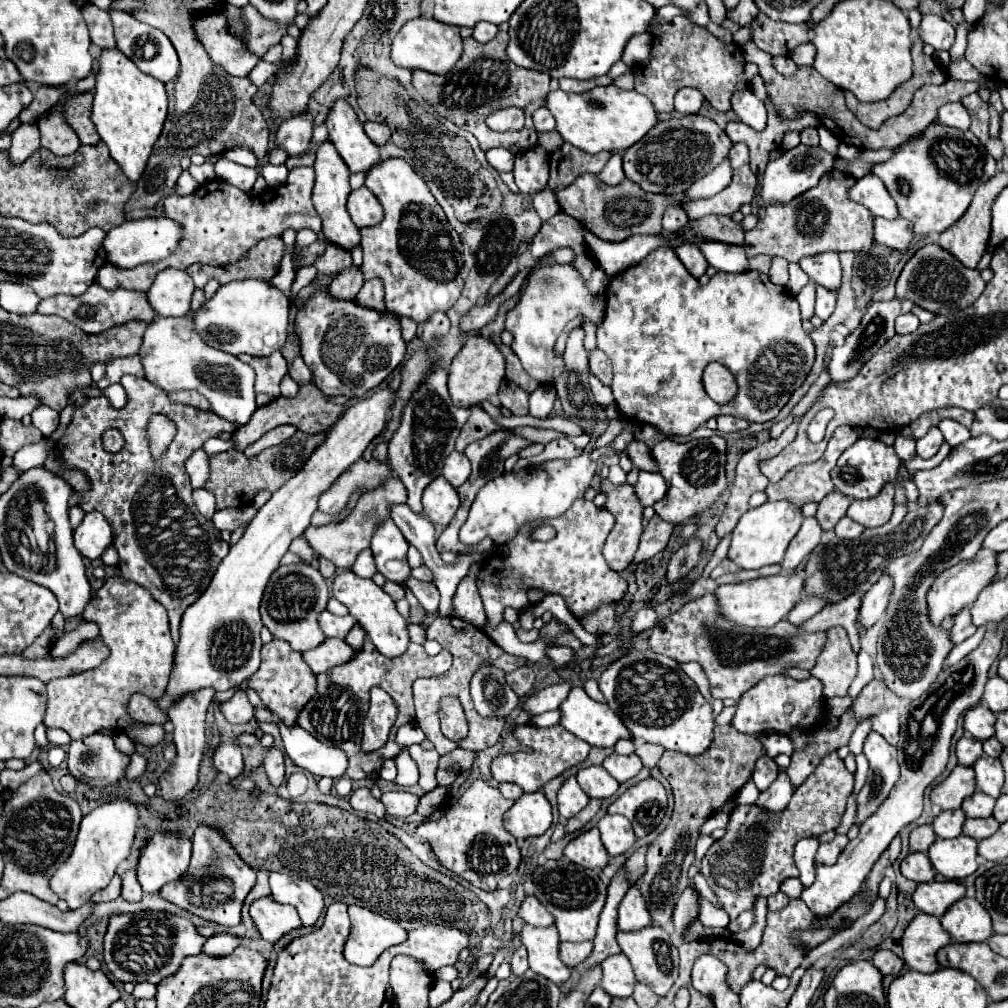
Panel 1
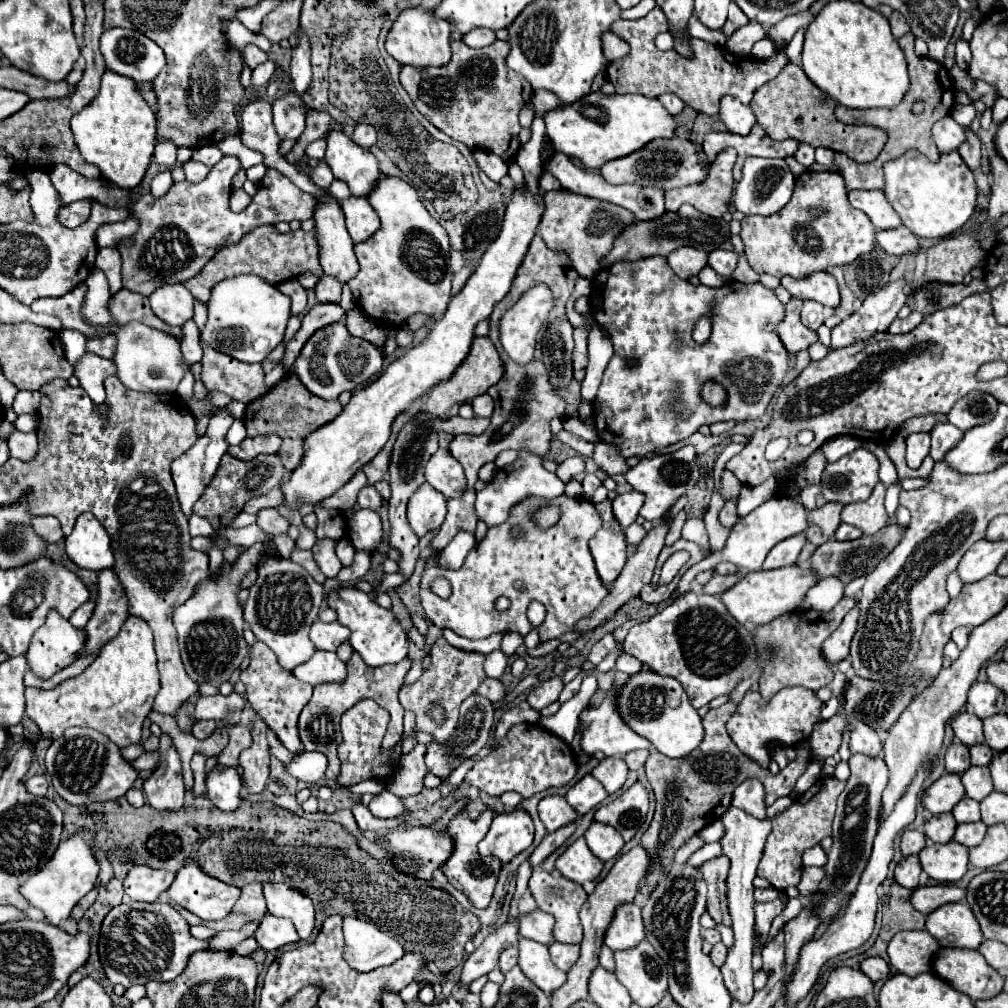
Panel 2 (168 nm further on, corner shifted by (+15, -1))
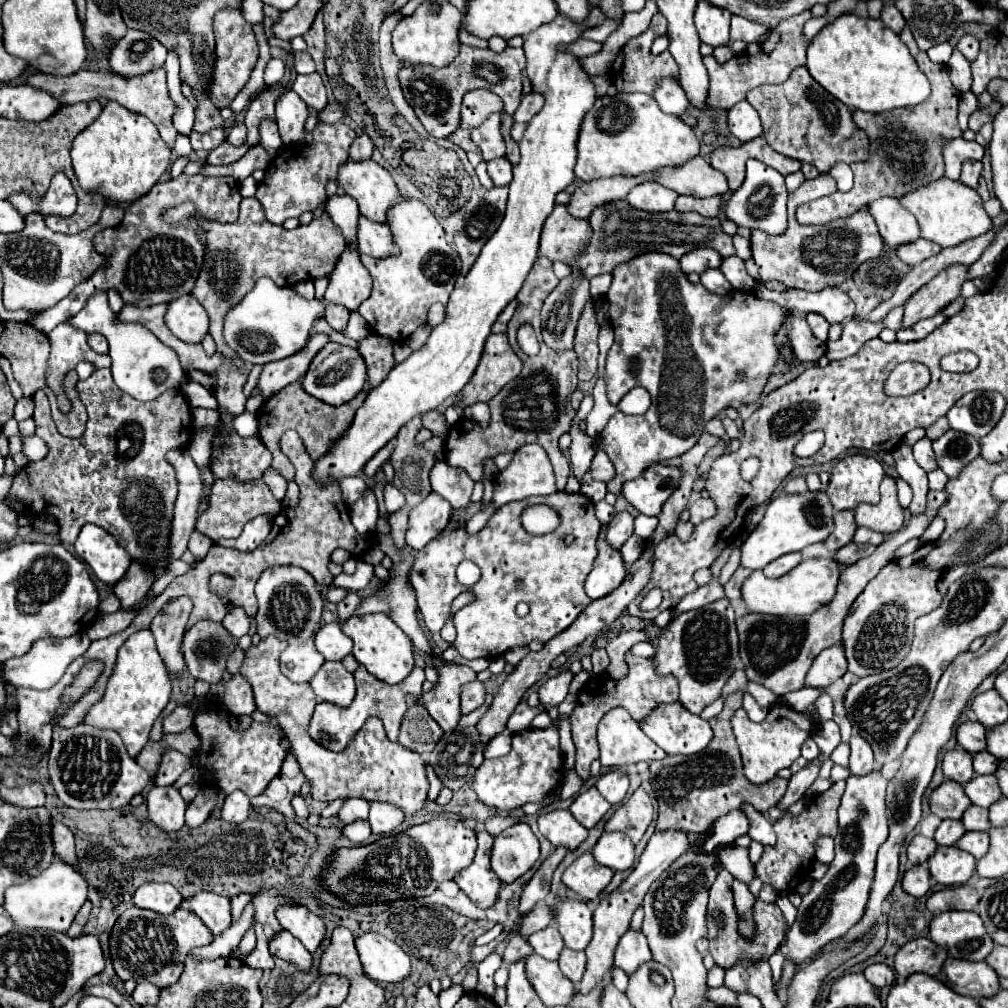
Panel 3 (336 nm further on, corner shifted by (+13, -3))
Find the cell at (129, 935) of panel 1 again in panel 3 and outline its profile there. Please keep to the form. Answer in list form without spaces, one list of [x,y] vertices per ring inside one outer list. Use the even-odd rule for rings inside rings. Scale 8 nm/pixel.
[[[132,907],[120,915],[112,929],[110,955],[114,969],[122,981],[150,981],[156,987],[164,989],[170,987],[170,983],[176,983],[178,975],[182,975],[188,951],[192,947],[210,945],[212,939],[214,935],[192,911],[178,909],[174,911],[174,915],[154,915],[154,911],[140,911],[138,907]]]

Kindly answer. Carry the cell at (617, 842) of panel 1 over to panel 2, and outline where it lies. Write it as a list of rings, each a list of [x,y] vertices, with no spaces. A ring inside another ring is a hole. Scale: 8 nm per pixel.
[[[592,821],[592,825],[584,833],[584,837],[586,837],[590,851],[602,861],[614,859],[620,853],[620,849],[624,847],[624,839],[620,837],[620,833],[612,825],[606,825],[606,823]]]

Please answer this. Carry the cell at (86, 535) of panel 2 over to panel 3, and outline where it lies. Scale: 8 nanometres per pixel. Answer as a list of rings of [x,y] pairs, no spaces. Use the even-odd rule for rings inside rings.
[[[96,525],[82,527],[74,547],[76,555],[86,561],[94,575],[106,585],[116,585],[132,563],[128,551],[108,531]]]

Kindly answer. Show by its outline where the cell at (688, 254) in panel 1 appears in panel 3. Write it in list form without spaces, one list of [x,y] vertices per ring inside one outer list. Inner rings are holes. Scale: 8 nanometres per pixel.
[[[694,249],[680,259],[684,273],[702,273],[706,269],[716,269],[722,265],[722,257],[714,249]]]

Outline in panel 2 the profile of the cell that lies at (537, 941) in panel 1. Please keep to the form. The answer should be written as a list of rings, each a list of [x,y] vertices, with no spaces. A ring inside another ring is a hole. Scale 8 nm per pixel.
[[[520,937],[518,939],[518,953],[520,953],[518,955],[518,967],[546,995],[550,995],[554,989],[564,985],[566,973],[556,969],[556,965],[550,961],[548,945]]]

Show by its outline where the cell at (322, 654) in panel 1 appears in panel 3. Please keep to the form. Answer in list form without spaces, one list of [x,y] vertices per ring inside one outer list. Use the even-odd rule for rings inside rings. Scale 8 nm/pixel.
[[[326,661],[322,665],[322,671],[318,671],[318,675],[314,675],[310,685],[312,685],[318,701],[328,701],[338,707],[348,707],[356,695],[354,677],[342,667],[342,663]]]

